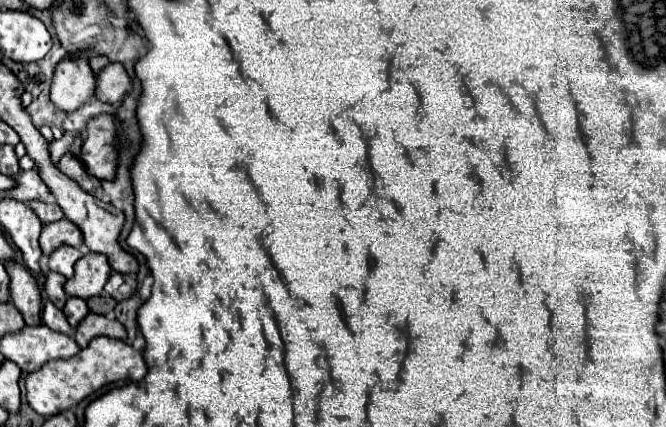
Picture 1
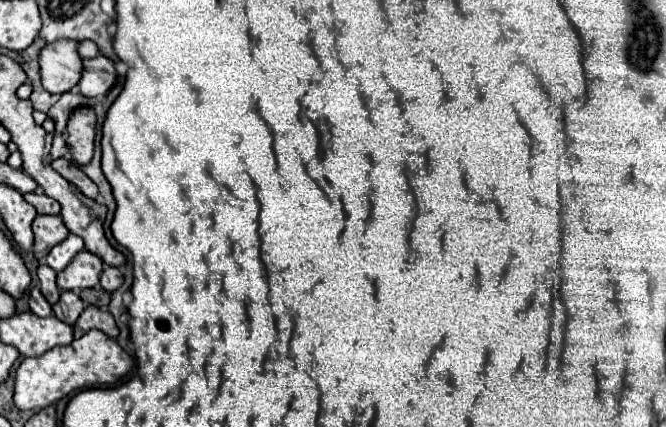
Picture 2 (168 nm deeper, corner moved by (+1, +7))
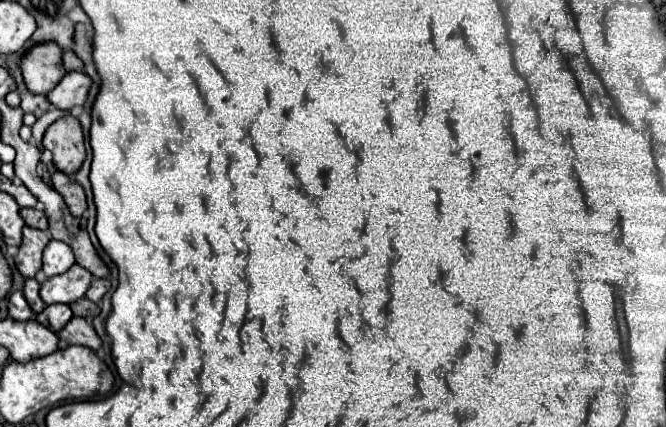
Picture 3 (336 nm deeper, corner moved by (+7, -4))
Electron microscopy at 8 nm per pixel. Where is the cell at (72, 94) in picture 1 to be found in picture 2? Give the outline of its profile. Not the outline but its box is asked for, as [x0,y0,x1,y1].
[40,40,82,94]

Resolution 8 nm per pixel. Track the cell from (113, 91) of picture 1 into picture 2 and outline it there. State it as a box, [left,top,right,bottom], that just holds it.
[78,56,116,96]

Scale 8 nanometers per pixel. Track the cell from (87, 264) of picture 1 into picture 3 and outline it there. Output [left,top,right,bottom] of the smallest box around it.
[40,265,92,305]

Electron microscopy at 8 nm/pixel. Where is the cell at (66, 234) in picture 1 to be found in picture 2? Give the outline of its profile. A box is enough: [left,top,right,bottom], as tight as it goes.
[32,216,70,260]

